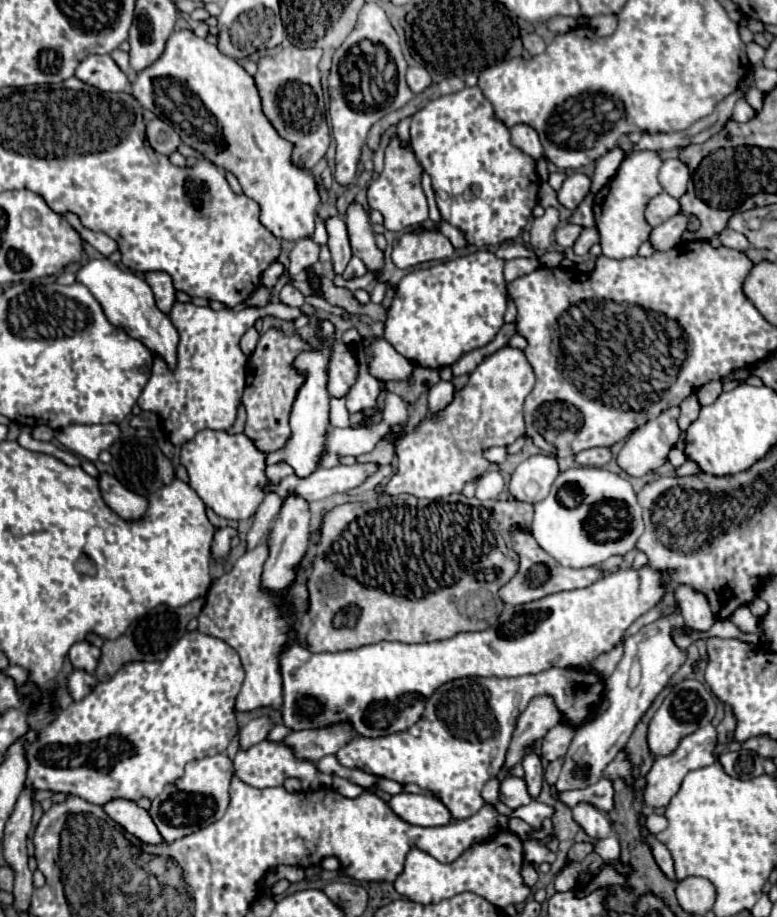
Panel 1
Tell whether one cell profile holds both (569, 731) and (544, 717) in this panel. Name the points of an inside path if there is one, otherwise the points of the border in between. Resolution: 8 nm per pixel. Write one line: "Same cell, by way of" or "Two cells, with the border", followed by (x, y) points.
Two cells, with the border (538, 750), (539, 743), (543, 741), (547, 732), (562, 721)

